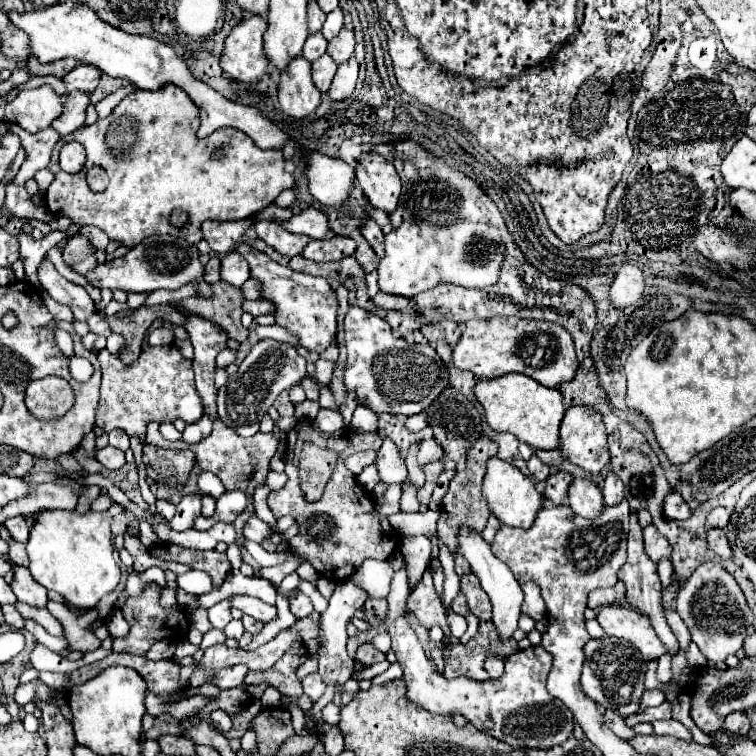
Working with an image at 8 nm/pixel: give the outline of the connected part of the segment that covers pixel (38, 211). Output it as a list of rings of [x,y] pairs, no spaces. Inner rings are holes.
[[[13,183],[7,185],[7,197],[5,205],[9,215],[15,215],[19,219],[39,219],[39,221],[51,221],[53,215],[47,213],[45,207],[35,207],[29,199],[29,193],[21,187],[15,187]]]

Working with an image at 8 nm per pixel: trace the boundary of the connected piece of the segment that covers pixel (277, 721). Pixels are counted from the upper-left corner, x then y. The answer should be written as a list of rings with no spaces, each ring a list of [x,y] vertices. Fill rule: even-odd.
[[[283,707],[261,709],[251,725],[257,731],[257,749],[261,755],[277,755],[279,745],[295,735],[291,713]]]

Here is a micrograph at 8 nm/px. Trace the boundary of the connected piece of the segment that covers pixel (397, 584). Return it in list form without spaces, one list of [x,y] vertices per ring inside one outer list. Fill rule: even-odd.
[[[401,569],[401,571],[397,571],[397,573],[393,575],[393,581],[391,581],[391,591],[389,591],[389,617],[387,617],[385,621],[379,621],[379,619],[375,619],[373,615],[369,615],[367,611],[365,611],[365,615],[367,615],[367,619],[369,619],[371,625],[381,625],[381,623],[383,623],[383,625],[387,627],[387,631],[389,631],[389,635],[391,635],[391,641],[393,641],[393,653],[395,653],[395,657],[397,657],[397,661],[399,661],[399,665],[401,665],[401,669],[403,669],[403,681],[405,681],[405,685],[407,685],[407,693],[405,693],[405,695],[407,695],[407,699],[409,699],[411,703],[415,703],[415,705],[419,705],[419,707],[431,711],[431,713],[439,713],[439,715],[455,715],[455,713],[459,713],[459,715],[463,715],[467,721],[471,721],[477,729],[481,729],[481,731],[489,733],[491,737],[495,737],[495,739],[499,739],[499,741],[511,745],[513,749],[521,749],[521,747],[529,747],[529,749],[551,749],[551,747],[561,745],[563,741],[567,741],[567,739],[571,737],[571,733],[573,733],[573,725],[575,725],[575,721],[573,721],[573,713],[563,705],[563,701],[551,697],[549,691],[547,691],[547,687],[545,687],[547,675],[549,675],[549,671],[551,671],[551,667],[553,667],[553,657],[551,657],[551,655],[549,655],[541,645],[539,645],[539,647],[521,649],[521,651],[509,655],[509,657],[505,659],[505,673],[503,673],[499,679],[491,679],[491,681],[483,681],[483,683],[479,683],[479,681],[469,681],[467,677],[461,677],[461,679],[445,679],[441,673],[437,673],[437,671],[433,669],[431,661],[427,659],[427,655],[425,655],[423,649],[421,649],[421,643],[419,643],[415,631],[409,627],[409,623],[407,623],[407,619],[405,619],[405,599],[407,599],[407,595],[409,595],[409,591],[411,591],[411,589],[409,589],[409,585],[407,585],[407,573],[405,573],[405,569]]]

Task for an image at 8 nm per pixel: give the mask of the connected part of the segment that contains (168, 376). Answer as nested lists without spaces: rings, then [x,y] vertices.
[[[177,345],[165,347],[147,347],[139,359],[131,365],[125,365],[119,357],[111,355],[107,349],[97,353],[103,381],[101,381],[101,401],[97,409],[95,425],[103,431],[123,429],[129,437],[145,435],[145,425],[149,421],[173,423],[183,419],[185,423],[197,423],[203,417],[201,397],[193,383],[191,361],[185,359]]]

